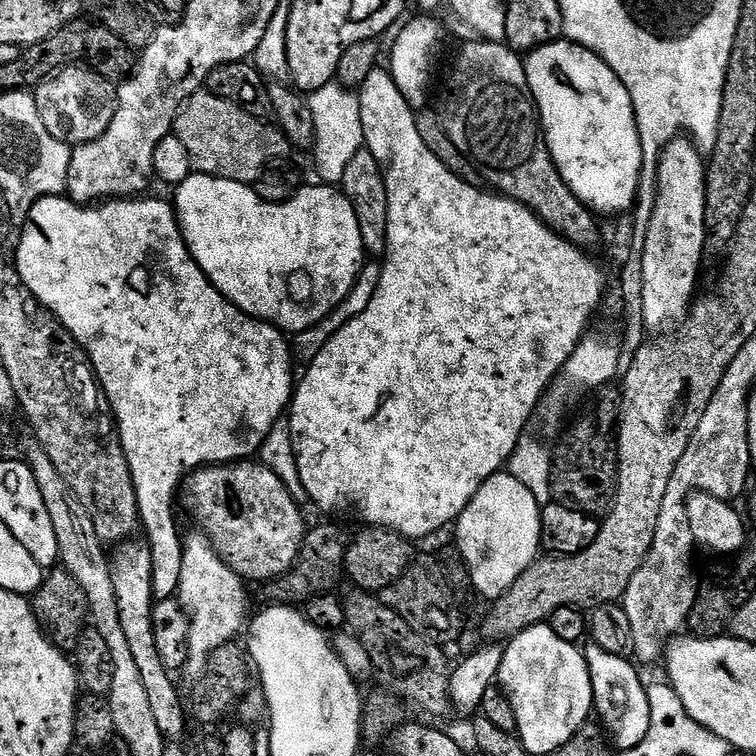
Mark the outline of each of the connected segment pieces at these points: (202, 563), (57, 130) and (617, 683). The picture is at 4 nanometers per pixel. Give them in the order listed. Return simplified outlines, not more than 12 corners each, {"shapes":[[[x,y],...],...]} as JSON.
{"shapes":[[[185,547],[178,599],[207,654],[245,623],[245,581],[211,547]],[[63,68],[34,89],[49,136],[94,142],[116,109],[113,81]],[[582,651],[595,715],[626,754],[650,730],[645,681],[631,659]]]}

